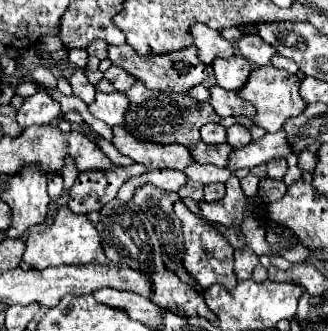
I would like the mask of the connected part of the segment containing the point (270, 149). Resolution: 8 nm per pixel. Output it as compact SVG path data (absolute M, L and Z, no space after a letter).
M282 130L274 134L264 134L260 140L250 142L244 148L232 150L228 170L236 172L238 168L252 168L258 164L266 164L272 158L288 158L292 152L292 146L288 146L288 138L284 138Z

